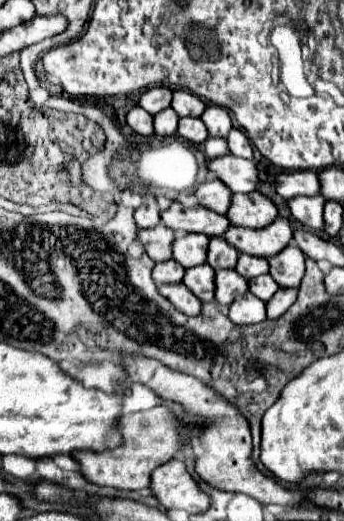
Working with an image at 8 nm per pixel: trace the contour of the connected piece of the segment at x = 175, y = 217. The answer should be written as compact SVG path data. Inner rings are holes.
M172 202L172 206L164 212L160 212L160 218L164 222L164 226L168 226L170 230L184 230L184 232L200 232L206 236L212 236L212 232L226 232L230 222L226 216L216 214L204 206L196 206L196 208L184 208L178 202Z

